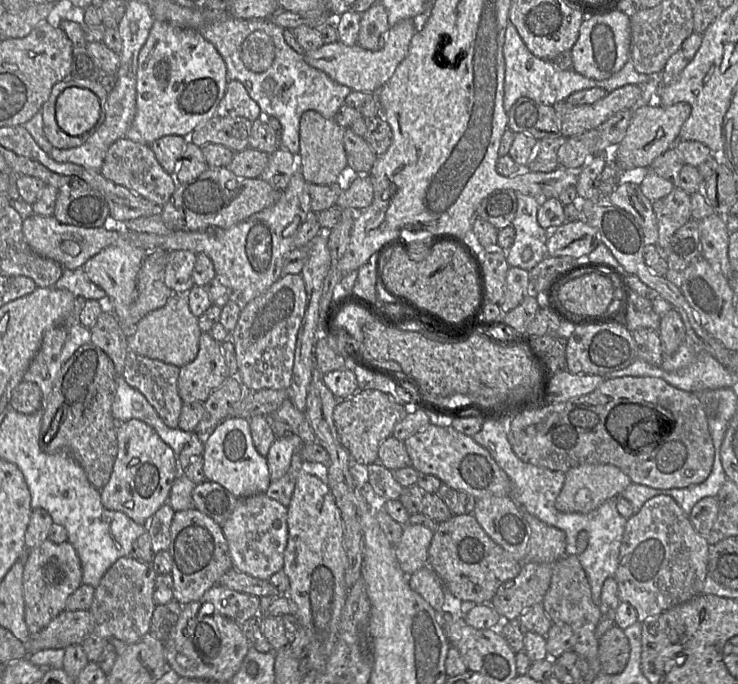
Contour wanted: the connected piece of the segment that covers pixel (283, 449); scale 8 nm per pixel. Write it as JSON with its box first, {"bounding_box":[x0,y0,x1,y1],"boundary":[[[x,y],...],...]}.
{"bounding_box":[266,434,301,481],"boundary":[[[294,434],[277,437],[266,456],[271,481],[282,478],[289,471],[295,453],[301,448],[301,439]]]}

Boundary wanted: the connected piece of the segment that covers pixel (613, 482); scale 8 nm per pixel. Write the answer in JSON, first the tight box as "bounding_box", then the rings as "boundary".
{"bounding_box":[555,464,631,513],"boundary":[[[583,464],[565,473],[564,485],[555,501],[555,508],[563,513],[589,513],[605,501],[621,496],[631,483],[631,479],[614,465]]]}

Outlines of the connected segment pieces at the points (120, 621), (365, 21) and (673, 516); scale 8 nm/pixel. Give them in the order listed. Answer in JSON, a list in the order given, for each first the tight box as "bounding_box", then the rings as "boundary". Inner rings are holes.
[{"bounding_box":[88,556,158,644],"boundary":[[[132,556],[116,560],[96,586],[88,609],[95,620],[95,633],[105,640],[119,639],[126,644],[133,644],[150,633],[151,619],[158,606],[153,599],[157,576],[151,563],[140,562]]]},{"bounding_box":[358,1,390,51],"boundary":[[[380,1],[361,14],[358,45],[369,51],[379,51],[386,43],[390,29],[388,15]]]},{"bounding_box":[615,495,710,621],"boundary":[[[657,495],[627,519],[615,579],[621,602],[634,607],[638,621],[661,613],[702,594],[708,576],[710,544],[698,534],[689,516],[669,495]]]}]

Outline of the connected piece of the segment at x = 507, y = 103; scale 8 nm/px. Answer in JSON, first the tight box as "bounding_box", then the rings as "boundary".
{"bounding_box":[503,21,651,112],"boundary":[[[509,21],[505,31],[503,45],[503,56],[505,61],[504,79],[504,102],[503,106],[508,112],[515,102],[522,97],[528,97],[538,103],[554,106],[564,102],[567,97],[575,92],[590,89],[602,88],[608,93],[628,84],[644,85],[651,79],[649,74],[638,73],[629,59],[620,71],[606,80],[593,80],[586,78],[574,70],[558,69],[553,62],[543,60],[533,55],[524,44],[517,32],[516,27]]]}

